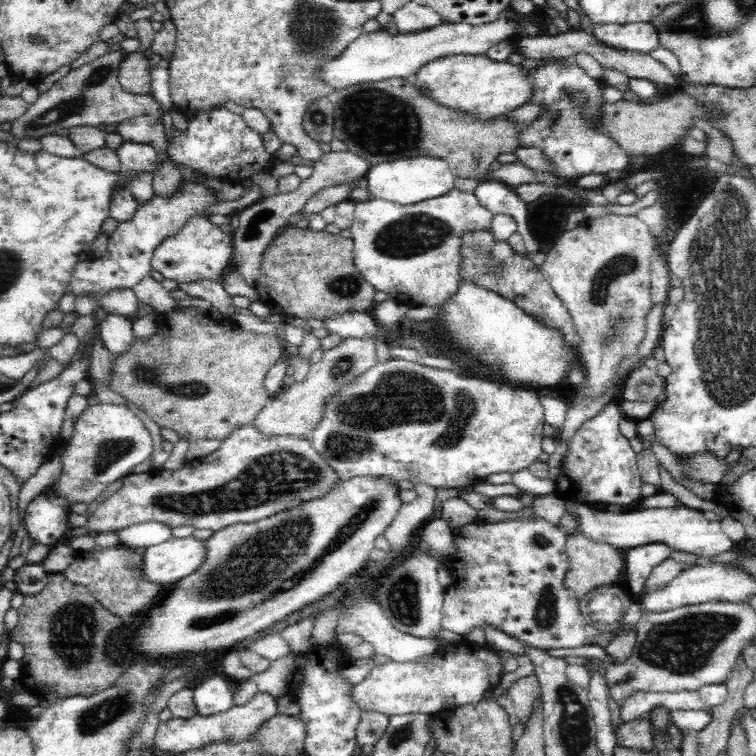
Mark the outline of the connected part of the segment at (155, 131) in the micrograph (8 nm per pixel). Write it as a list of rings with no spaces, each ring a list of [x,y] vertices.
[[[138,115],[117,125],[115,131],[125,141],[153,146],[160,155],[167,145],[161,119],[150,115]]]

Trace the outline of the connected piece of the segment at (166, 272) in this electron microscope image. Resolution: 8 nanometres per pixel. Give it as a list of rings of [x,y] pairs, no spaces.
[[[206,217],[191,218],[179,232],[169,235],[169,238],[156,248],[151,268],[160,272],[166,280],[174,280],[177,284],[201,280],[221,283],[230,269],[234,245],[232,233],[224,233]]]

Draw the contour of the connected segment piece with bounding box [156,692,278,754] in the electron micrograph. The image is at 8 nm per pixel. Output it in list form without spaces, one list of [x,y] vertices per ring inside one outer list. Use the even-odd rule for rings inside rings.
[[[265,692],[256,693],[244,706],[232,706],[223,713],[213,716],[198,716],[193,718],[170,718],[167,722],[160,722],[156,733],[156,745],[160,750],[168,753],[180,754],[186,750],[196,750],[212,741],[246,741],[250,740],[264,724],[278,713],[278,698]]]

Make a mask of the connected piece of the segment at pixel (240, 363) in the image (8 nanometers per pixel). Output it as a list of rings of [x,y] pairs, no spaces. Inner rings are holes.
[[[179,307],[171,313],[167,313],[165,316],[157,317],[156,321],[157,331],[155,335],[152,335],[149,339],[135,339],[124,354],[118,355],[111,360],[112,378],[108,383],[104,384],[106,384],[110,390],[113,390],[114,393],[136,404],[136,406],[146,412],[159,427],[175,430],[180,435],[180,439],[188,442],[200,440],[224,441],[237,427],[251,423],[256,413],[270,402],[271,396],[267,394],[267,389],[263,386],[263,383],[266,381],[268,370],[270,370],[284,354],[282,345],[280,345],[276,339],[268,335],[252,332],[251,330],[248,333],[242,331],[235,326],[232,319],[221,315],[214,307],[206,310],[197,307]]]

